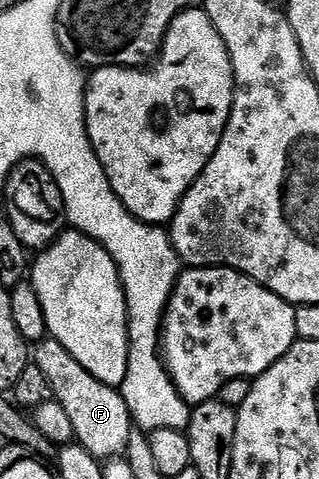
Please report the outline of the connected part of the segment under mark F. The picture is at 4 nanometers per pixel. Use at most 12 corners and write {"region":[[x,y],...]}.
{"region":[[57,339],[33,350],[75,442],[120,457],[133,433],[122,393]]}

